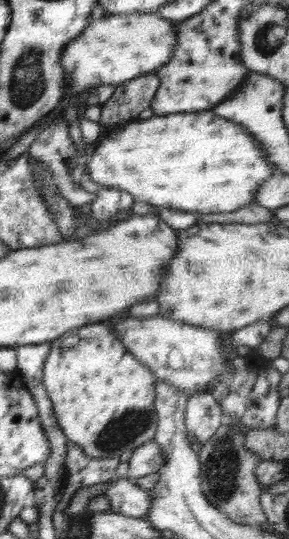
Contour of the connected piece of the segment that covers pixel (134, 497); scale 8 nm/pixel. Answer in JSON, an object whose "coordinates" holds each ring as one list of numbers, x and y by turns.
{"coordinates":[[123,478,109,484,101,495,109,499,110,512,140,519,151,510,151,502,153,502,151,491,139,487,135,484,135,480]]}

